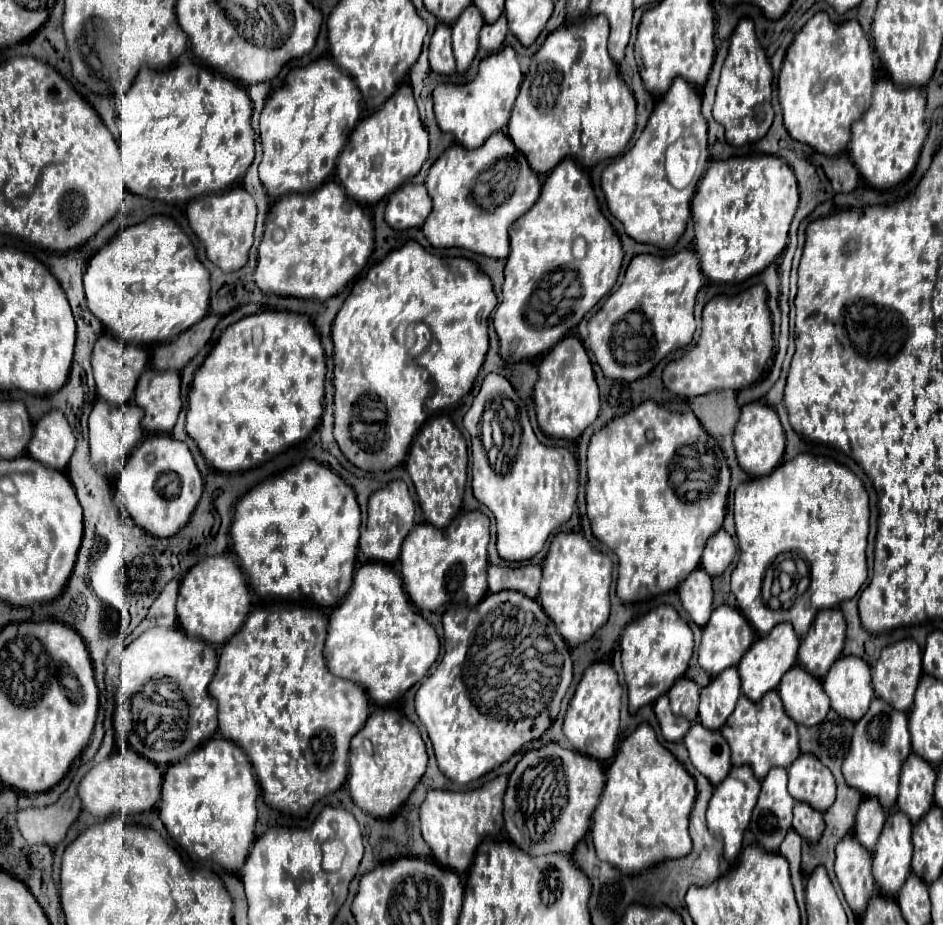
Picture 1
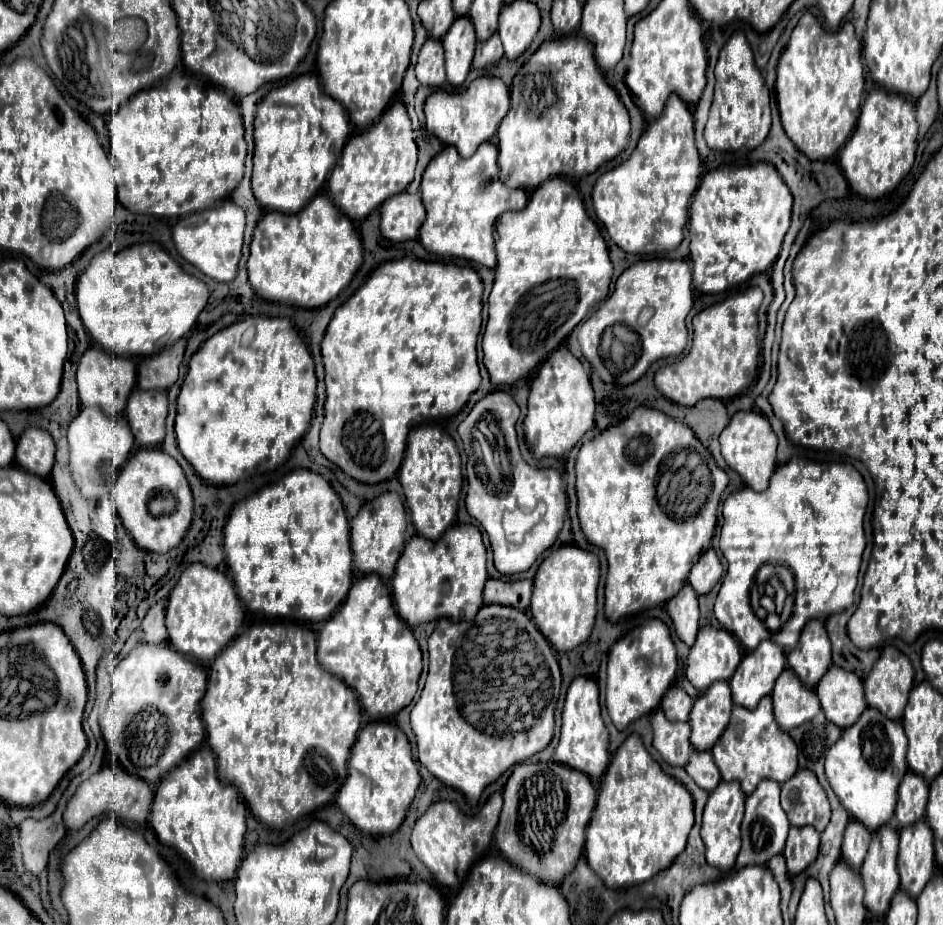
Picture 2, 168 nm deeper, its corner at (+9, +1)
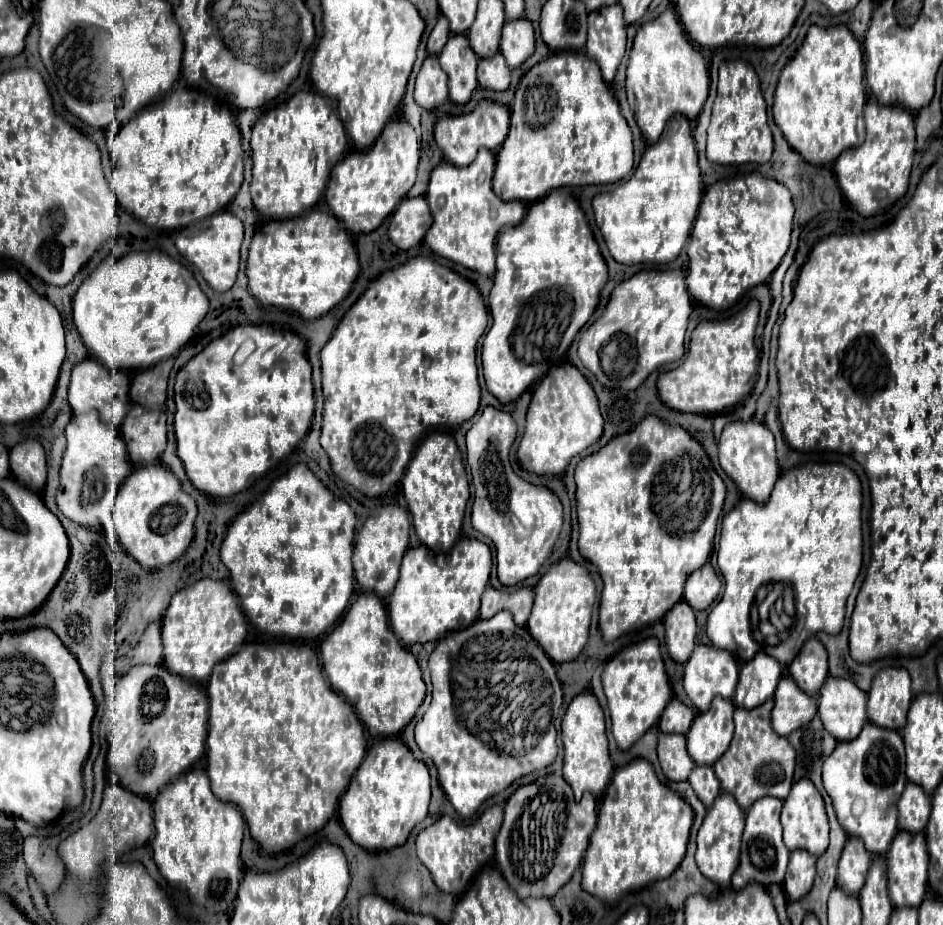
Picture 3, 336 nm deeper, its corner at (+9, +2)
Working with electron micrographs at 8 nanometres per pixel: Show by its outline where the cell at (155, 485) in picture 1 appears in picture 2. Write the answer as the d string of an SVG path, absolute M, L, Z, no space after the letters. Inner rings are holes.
M143 447L133 453L115 481L113 497L117 515L141 549L167 553L181 543L181 537L191 525L193 497L189 481L177 459L173 459L163 449Z

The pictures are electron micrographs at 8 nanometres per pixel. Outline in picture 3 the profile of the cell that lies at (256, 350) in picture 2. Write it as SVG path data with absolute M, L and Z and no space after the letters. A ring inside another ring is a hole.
M265 324L237 326L179 370L175 406L177 456L191 484L209 496L239 494L251 476L273 468L309 432L315 398L305 342L289 330ZM245 340L253 340L257 348L245 364L235 366L233 356Z

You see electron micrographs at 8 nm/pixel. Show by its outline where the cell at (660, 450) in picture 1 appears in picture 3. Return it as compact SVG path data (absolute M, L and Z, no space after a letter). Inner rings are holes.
M655 416L641 420L635 430L613 438L575 468L579 552L595 564L603 578L599 630L605 642L665 618L683 598L687 578L707 564L717 522L723 512L725 484L713 470L701 444L679 426L667 426Z

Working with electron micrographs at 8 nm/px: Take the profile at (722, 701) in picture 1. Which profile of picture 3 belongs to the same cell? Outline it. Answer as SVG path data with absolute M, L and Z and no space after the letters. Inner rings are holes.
M713 700L713 708L695 718L687 736L687 752L697 766L713 766L729 748L733 736L733 702Z

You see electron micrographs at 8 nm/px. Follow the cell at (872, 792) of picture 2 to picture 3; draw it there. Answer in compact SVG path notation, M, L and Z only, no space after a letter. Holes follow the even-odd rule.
M867 722L851 742L839 742L823 762L823 786L833 802L839 824L847 836L861 838L867 852L885 856L897 834L897 802L907 784L905 748L897 730L877 728Z

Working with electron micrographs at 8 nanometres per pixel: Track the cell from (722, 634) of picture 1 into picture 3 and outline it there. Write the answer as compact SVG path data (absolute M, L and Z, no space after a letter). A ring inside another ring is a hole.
M699 644L693 650L689 662L685 664L683 684L685 684L685 692L687 692L689 700L695 704L695 708L701 710L701 712L707 712L709 706L711 706L711 700L715 696L721 696L721 698L727 698L727 700L733 698L735 686L737 686L737 676L739 676L739 662L729 650L719 650L715 646Z

